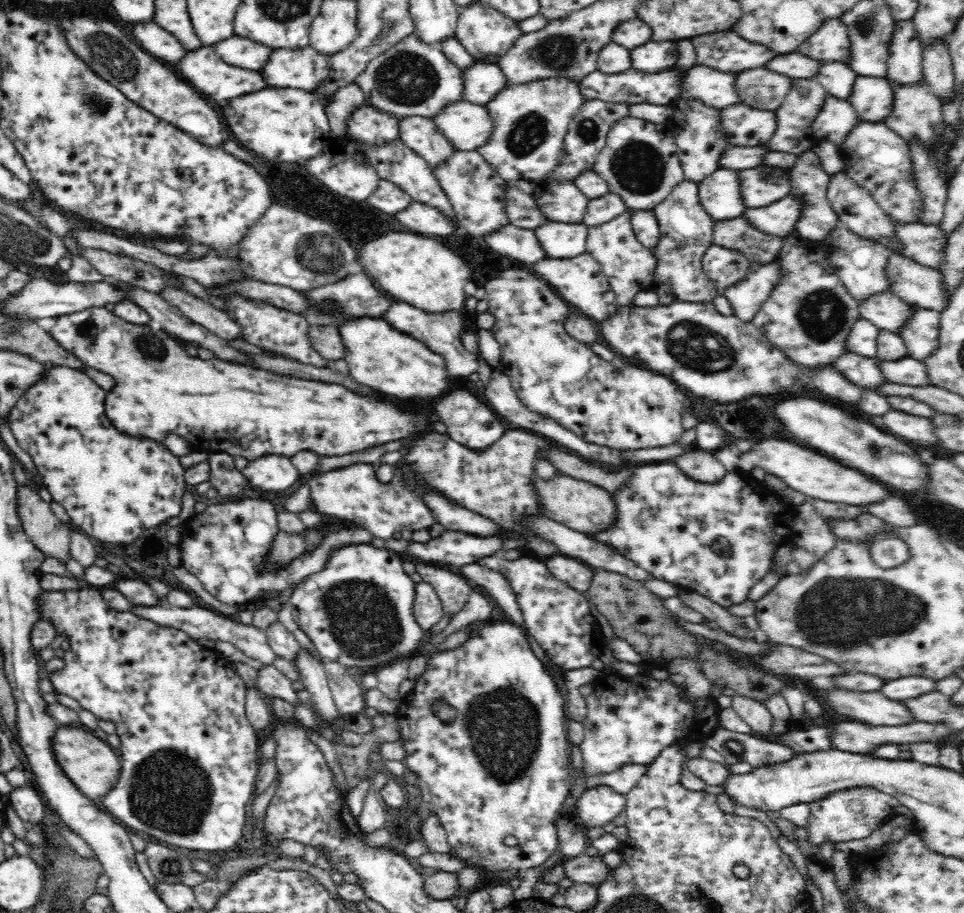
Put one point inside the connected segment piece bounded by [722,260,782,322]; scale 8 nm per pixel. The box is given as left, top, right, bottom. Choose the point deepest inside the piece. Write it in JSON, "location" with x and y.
{"location":[746,297]}

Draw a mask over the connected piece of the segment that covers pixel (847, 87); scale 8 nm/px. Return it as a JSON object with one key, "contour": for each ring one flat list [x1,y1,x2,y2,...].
{"contour":[[822,60,815,79,826,89,827,94,848,101,856,76,848,64]]}

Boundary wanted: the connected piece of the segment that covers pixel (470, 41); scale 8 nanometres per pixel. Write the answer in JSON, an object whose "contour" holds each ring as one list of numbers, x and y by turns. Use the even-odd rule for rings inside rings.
{"contour":[[472,3,461,9,454,37,460,41,476,62,486,63,504,56,522,34,518,22,506,17,498,9,486,3]]}

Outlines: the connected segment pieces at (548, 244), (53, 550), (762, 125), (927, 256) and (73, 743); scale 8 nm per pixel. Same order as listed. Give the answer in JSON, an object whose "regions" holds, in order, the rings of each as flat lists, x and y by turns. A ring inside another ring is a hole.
{"regions":[[[546,221,534,233,550,258,574,258,586,253,589,226]],[[26,485,17,486,16,508,25,533,45,557,54,556,64,564,70,558,71,525,62,522,37,493]],[[741,102,740,104,734,104,732,107,726,107,722,110,722,124,731,146,766,146,768,140,776,132,777,118,775,111,752,108]],[[892,221,896,226,897,240,903,247,900,254,934,269,944,264,948,239,939,224,899,224]],[[60,726,56,736,52,738,52,751,58,758,59,765,66,776,89,799,106,798,119,782,121,756,107,741,94,736,85,728]]]}

